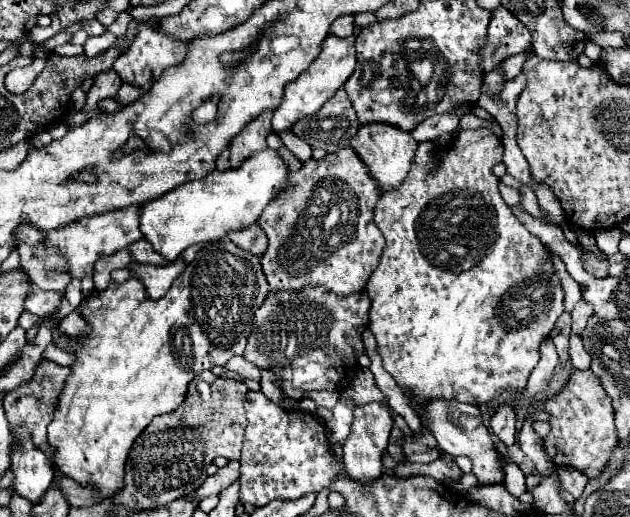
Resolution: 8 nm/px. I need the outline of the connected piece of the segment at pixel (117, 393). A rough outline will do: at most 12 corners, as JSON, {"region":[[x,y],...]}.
{"region":[[225,237],[159,301],[93,293],[53,467],[103,499],[151,419],[243,355],[269,285]]}

